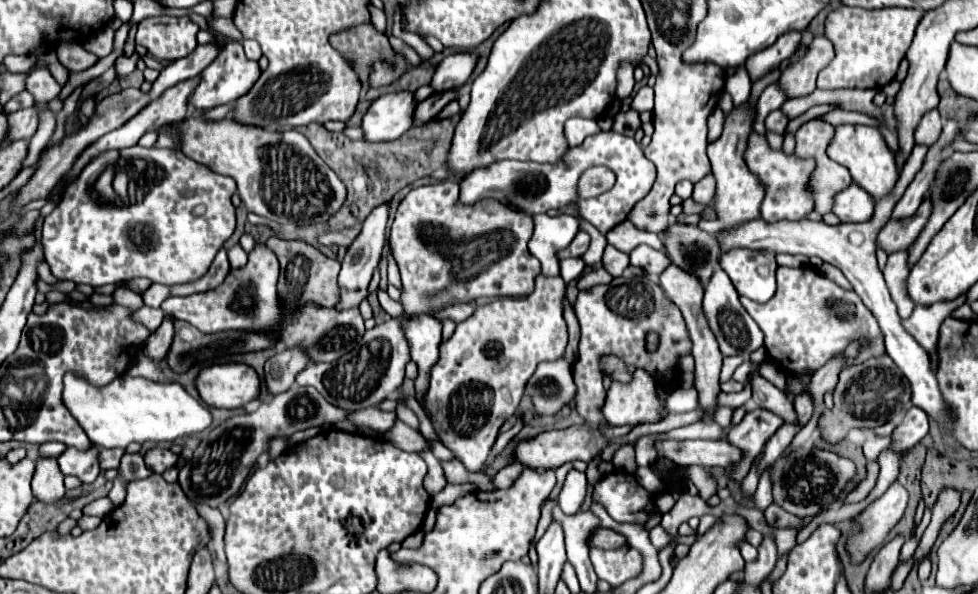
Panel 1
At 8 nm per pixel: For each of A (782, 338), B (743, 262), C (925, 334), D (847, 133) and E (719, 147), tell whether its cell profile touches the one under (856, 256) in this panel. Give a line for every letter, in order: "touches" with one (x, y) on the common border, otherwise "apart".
A: touches (874, 317)
B: touches (750, 249)
C: touches (913, 337)
D: touches (892, 189)
E: touches (738, 226)

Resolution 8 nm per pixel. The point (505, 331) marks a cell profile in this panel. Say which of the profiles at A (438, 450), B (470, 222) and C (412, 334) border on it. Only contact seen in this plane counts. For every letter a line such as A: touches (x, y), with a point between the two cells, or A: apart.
A: touches (448, 449)
B: touches (534, 286)
C: touches (432, 367)

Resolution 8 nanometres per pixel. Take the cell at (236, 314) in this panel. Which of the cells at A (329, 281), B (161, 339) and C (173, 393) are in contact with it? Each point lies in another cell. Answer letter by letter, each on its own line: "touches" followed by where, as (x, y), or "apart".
A: touches (278, 276)
B: touches (171, 315)
C: apart

